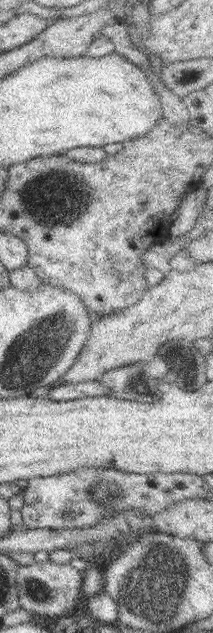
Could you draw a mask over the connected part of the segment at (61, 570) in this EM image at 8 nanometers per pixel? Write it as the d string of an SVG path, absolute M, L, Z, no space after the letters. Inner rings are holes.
M33 563L20 565L17 569L17 588L19 588L19 604L23 609L42 616L68 615L75 610L75 601L81 591L82 572L70 564Z

